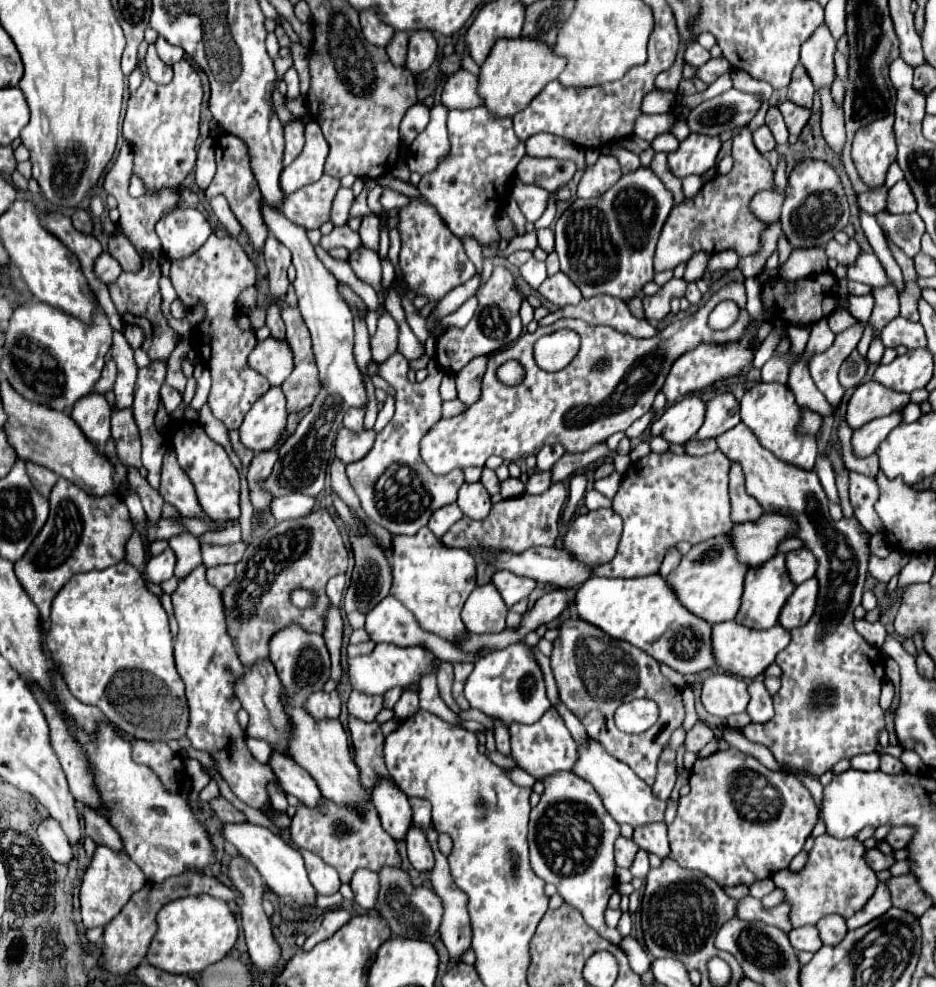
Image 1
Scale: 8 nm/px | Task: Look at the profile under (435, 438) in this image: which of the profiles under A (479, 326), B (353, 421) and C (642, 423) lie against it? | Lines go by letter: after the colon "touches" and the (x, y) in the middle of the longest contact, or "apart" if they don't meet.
A: touches (508, 345)
B: apart
C: touches (637, 419)

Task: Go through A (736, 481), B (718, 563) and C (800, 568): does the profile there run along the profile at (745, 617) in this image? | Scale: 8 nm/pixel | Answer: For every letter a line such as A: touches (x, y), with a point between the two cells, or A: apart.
A: apart
B: touches (742, 592)
C: touches (787, 571)

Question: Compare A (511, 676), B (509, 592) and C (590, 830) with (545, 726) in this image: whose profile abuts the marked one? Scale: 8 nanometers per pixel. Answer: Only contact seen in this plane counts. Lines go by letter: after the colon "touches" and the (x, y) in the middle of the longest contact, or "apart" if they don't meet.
A: touches (532, 723)
B: apart
C: touches (556, 772)

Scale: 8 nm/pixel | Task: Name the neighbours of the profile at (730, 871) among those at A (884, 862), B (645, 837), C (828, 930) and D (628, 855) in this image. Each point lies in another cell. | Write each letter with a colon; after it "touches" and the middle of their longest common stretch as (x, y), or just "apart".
A: apart
B: touches (668, 839)
C: apart
D: apart

